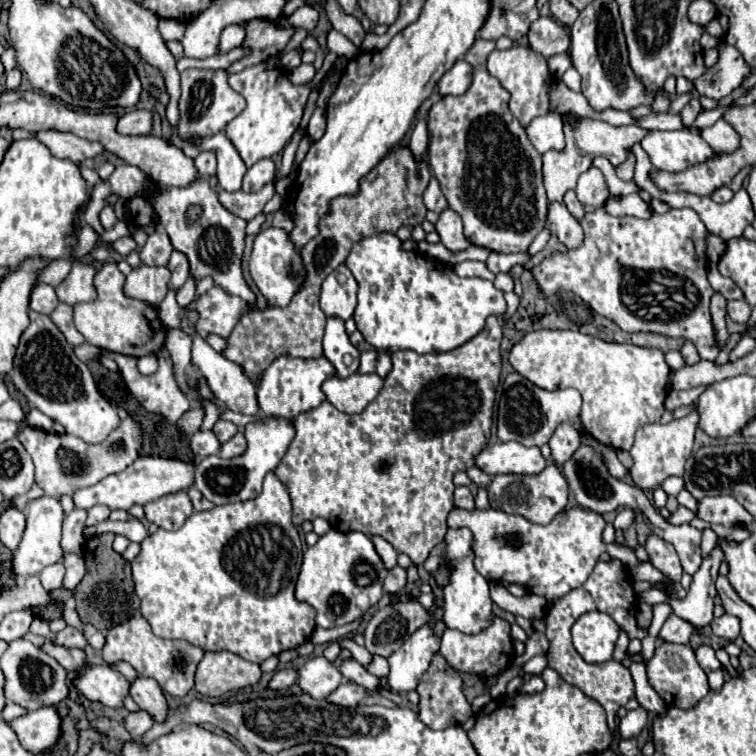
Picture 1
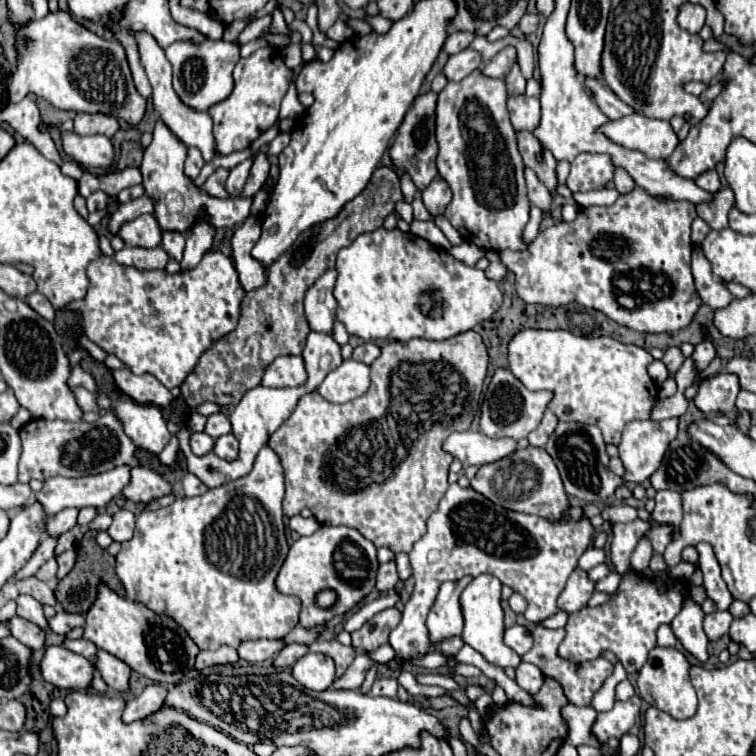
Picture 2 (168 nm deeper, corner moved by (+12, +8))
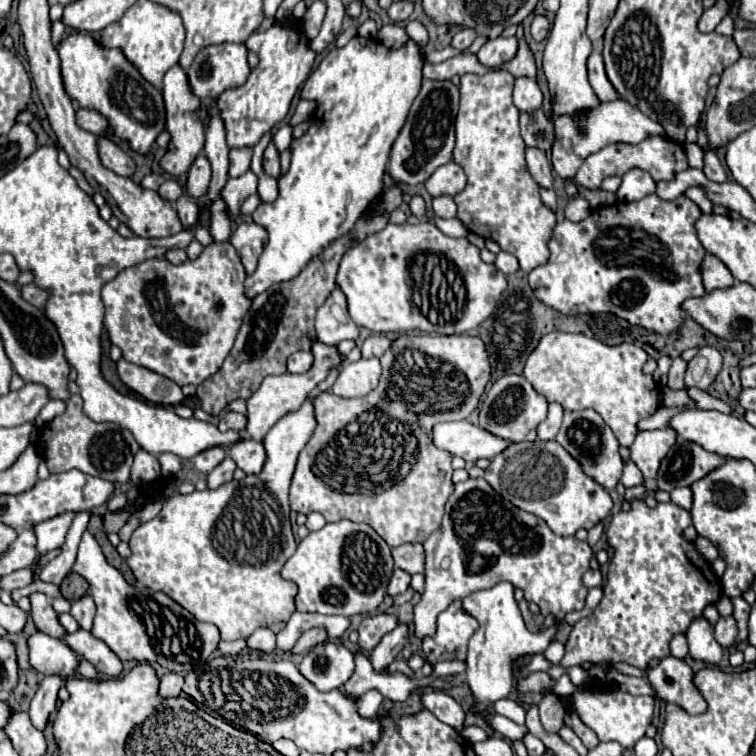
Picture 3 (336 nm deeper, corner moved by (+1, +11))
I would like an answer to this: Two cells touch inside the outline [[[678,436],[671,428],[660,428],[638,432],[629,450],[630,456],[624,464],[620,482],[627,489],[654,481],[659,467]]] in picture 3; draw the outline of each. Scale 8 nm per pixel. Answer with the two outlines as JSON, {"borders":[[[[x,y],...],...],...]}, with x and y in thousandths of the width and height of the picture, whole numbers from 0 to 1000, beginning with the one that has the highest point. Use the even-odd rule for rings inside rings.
{"borders":[[[[873,566],[844,571],[832,595],[835,611],[839,611],[852,636],[865,636],[870,630],[872,618],[885,594],[893,589],[897,577],[888,566]]],[[[835,607],[825,614],[820,638],[823,638],[824,643],[829,647],[853,640],[851,626],[847,624],[839,611],[835,611]]]]}

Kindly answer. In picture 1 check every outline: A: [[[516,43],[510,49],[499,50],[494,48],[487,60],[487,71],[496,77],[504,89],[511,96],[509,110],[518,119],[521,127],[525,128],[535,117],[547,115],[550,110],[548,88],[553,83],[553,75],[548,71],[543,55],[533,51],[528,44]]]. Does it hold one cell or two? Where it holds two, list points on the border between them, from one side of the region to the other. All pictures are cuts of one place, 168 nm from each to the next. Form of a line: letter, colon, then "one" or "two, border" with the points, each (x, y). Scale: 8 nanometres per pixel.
A: one

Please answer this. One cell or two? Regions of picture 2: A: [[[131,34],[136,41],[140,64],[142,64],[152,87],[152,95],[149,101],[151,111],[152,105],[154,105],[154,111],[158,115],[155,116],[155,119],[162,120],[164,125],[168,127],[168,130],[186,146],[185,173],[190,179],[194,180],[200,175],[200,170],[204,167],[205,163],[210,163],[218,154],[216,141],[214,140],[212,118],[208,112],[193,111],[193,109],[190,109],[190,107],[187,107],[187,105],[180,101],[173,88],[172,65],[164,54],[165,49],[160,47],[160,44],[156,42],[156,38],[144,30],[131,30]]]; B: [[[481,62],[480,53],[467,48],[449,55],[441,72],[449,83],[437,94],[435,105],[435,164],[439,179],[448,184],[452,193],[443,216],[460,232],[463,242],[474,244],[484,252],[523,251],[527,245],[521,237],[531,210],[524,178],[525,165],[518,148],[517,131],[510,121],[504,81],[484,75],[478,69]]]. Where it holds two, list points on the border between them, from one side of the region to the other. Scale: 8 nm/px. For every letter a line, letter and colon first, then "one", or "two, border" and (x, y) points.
A: two, border (187, 148), (192, 145), (194, 146), (200, 152), (205, 162)
B: two, border (477, 69), (472, 70), (458, 82), (449, 81)

